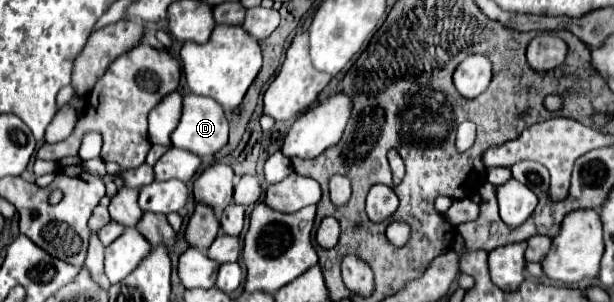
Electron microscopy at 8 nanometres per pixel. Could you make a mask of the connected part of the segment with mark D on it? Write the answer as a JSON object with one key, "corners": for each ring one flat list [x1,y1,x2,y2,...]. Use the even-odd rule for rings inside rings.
{"corners":[[186,95,178,127,172,131,174,147,188,149,200,157,214,155,228,143,228,121,224,109,212,97]]}

